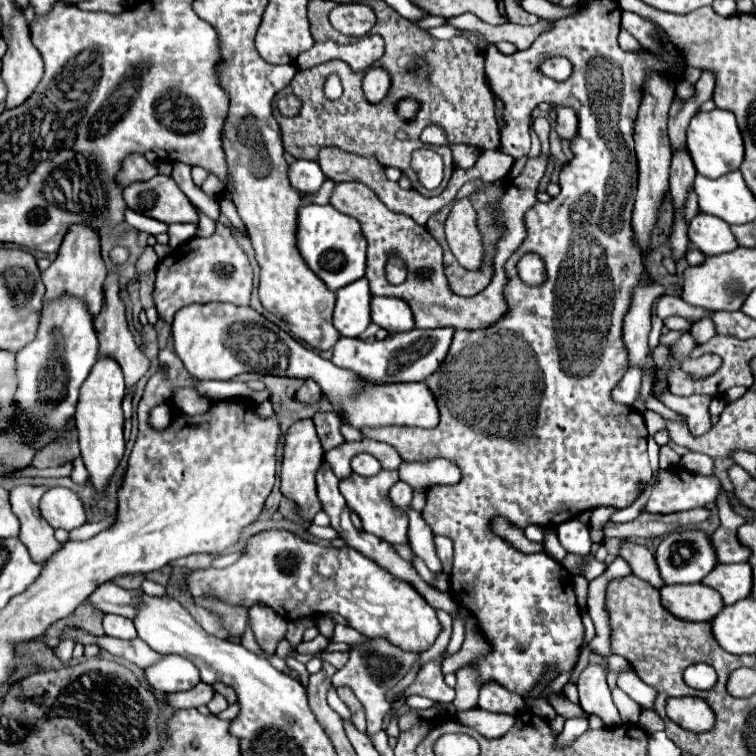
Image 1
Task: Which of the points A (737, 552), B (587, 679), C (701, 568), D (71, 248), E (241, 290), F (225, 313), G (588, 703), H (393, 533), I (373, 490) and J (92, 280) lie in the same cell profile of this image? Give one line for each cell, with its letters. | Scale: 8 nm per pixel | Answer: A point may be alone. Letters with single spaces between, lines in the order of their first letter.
A
B G
C
D J
E
F
H I

